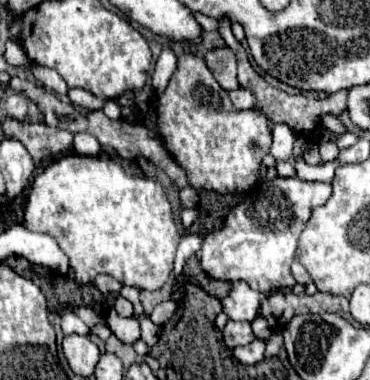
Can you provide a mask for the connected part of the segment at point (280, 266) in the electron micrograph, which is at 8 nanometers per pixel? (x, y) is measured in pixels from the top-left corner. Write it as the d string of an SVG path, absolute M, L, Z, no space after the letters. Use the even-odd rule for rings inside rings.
M272 178L260 182L248 192L244 202L230 210L224 228L204 238L200 252L202 270L216 280L244 280L262 294L292 288L296 282L290 274L290 264L294 260L298 236L302 234L312 210L326 204L330 196L330 184L302 182L298 178Z

